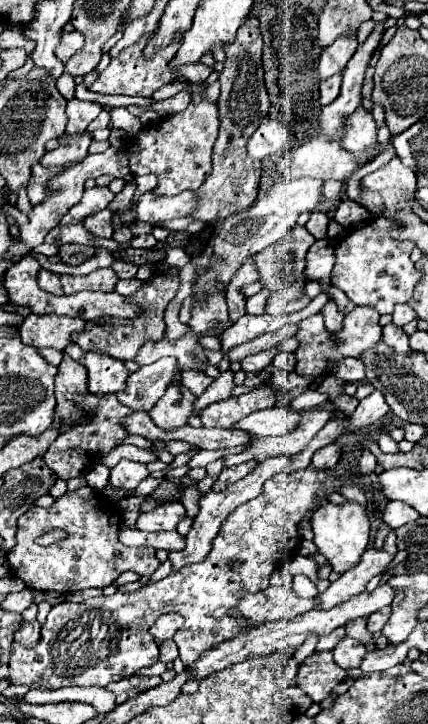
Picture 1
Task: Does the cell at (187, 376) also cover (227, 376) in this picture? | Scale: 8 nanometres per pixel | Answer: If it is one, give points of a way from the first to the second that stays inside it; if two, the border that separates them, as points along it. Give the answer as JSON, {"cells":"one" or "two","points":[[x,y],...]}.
{"cells":"two","points":[[198,397],[208,389],[214,379]]}

